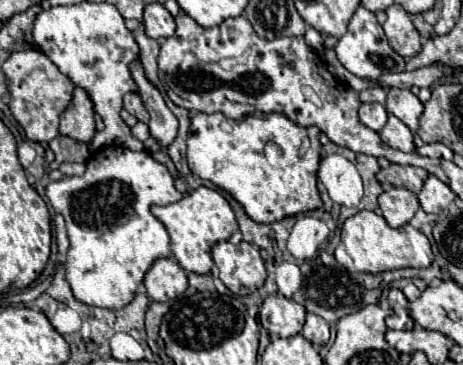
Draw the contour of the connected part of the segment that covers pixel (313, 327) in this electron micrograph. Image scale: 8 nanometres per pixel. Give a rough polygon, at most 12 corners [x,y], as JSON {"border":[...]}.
{"border":[[306,315],[304,335],[316,347],[326,345],[330,327],[320,315]]}

